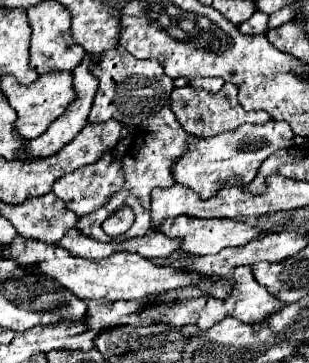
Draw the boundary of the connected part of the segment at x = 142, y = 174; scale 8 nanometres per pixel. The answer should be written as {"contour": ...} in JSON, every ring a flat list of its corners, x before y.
{"contour":[[164,106,160,112,152,114,150,118,146,118,138,130,136,130,136,136,130,144,130,154,124,156,124,178,126,178,126,184,124,188,114,194,102,208,98,208,96,212,84,216,78,220,78,230,84,232,86,236,90,238,96,238,96,240,108,240,108,236,104,234,102,230,102,222,112,214,116,212,118,208,122,206,130,206,134,210,134,224,128,232,128,236,144,236,148,230,150,230,150,192,154,188,168,188,168,186,174,186,174,174,172,174,172,166,178,162,178,158,182,158,182,154,186,152,186,148,190,146,190,142,194,140,192,134,188,134,182,124,178,122,178,118,172,114,170,106]]}

